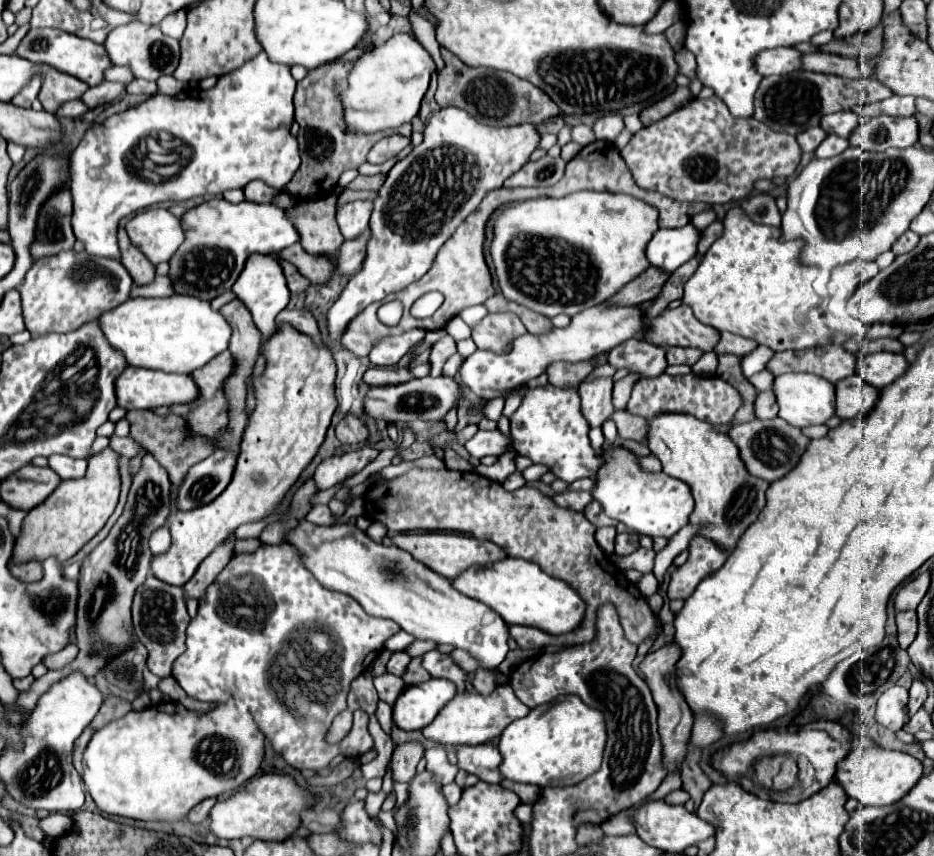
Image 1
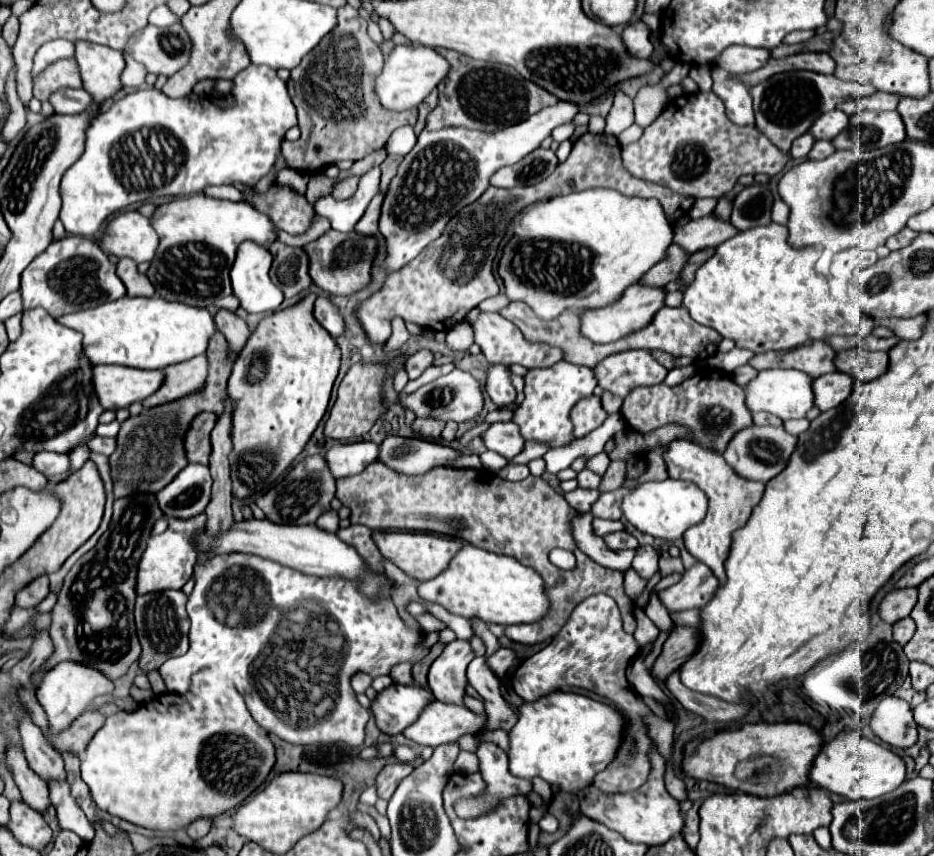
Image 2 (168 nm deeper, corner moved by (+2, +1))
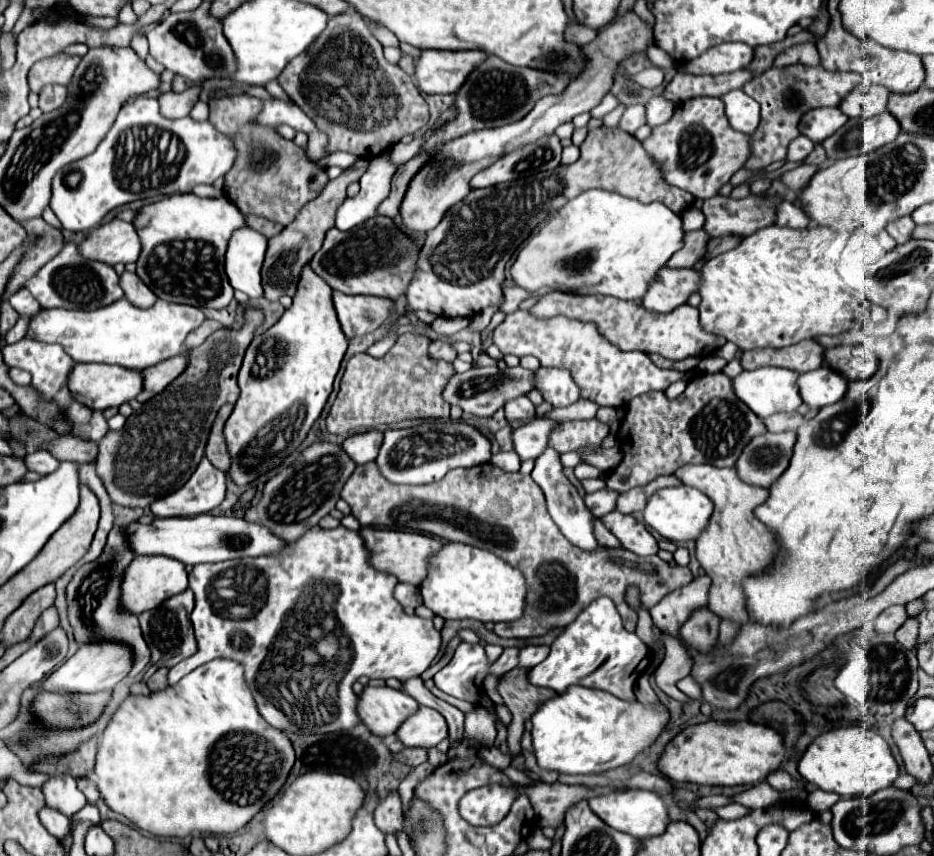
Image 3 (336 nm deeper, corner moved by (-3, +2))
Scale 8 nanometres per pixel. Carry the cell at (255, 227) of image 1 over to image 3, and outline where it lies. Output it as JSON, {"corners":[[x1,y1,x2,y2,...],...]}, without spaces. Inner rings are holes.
{"corners":[[174,194,144,206,134,226,142,242,136,274,146,286,166,302,190,304,198,308,224,308,234,296,234,288,224,272,226,244,230,236,246,224,246,214,228,198,200,198,196,194]]}

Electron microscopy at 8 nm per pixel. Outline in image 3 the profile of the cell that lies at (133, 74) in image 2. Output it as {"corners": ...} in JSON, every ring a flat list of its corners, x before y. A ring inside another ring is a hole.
{"corners":[[142,34,134,36,130,48,140,56,140,60,146,60,146,56,148,56,148,42,146,42,146,36,142,36]]}

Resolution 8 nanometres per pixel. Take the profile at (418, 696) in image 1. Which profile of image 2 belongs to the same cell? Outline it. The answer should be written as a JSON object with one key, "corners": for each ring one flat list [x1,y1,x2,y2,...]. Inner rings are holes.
{"corners":[[391,685,379,691,371,701,371,713,381,733,397,735,403,733,421,715,427,703,431,703,431,693,423,687]]}

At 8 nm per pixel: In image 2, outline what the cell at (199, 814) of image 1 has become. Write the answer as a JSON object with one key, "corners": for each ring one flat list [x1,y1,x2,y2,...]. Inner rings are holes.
{"corners":[[199,819,199,821,195,821,195,823,191,823,191,825,187,827,187,835,189,835,191,839,201,839,201,837,205,837,205,835,209,833,209,827,211,827,211,821]]}

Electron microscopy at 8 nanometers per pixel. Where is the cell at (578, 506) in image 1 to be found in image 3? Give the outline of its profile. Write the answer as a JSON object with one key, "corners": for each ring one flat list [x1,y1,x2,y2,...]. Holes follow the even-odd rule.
{"corners":[[604,488,604,490,598,490,598,492,586,494,586,496,584,496,584,504,586,504,586,508,588,508,596,518,602,518,604,514,608,514,608,512,614,510,616,498,618,498,618,492]]}

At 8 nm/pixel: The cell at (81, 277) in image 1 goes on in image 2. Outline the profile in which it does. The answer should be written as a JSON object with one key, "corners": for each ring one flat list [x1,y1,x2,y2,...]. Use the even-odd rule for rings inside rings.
{"corners":[[67,235,65,239,53,241,41,255,37,255,27,269,21,275,21,295,23,295,23,307,33,309,33,307,43,307,51,317,61,317,67,313,91,309,97,305,103,305,107,301,121,299,125,295,123,281,115,273,115,265,109,261,109,257,89,239,79,237,79,235]]}

